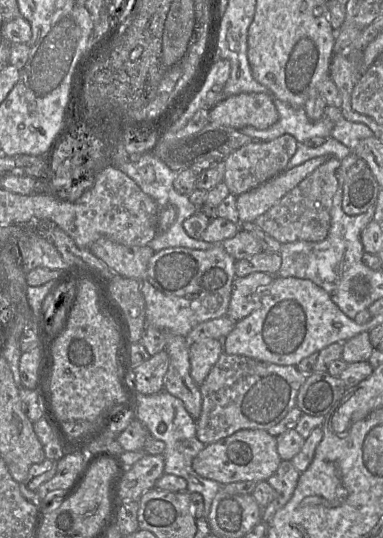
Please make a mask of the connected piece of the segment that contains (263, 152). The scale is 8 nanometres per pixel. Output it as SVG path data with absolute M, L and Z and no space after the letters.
M289 134L265 142L253 142L243 145L224 159L224 182L229 192L235 196L250 191L279 173L286 170L286 166L298 147L297 140Z

